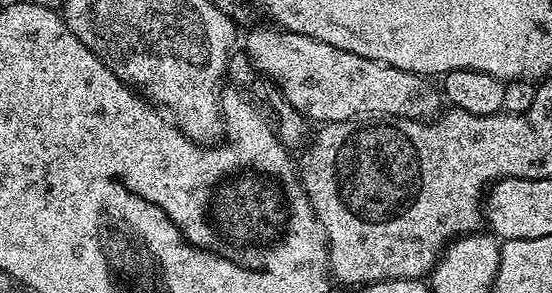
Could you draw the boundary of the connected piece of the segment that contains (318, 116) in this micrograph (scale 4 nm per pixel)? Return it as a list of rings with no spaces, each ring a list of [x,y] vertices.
[[[275,25],[259,27],[247,35],[247,55],[251,63],[263,75],[268,75],[279,86],[282,98],[293,109],[297,109],[309,121],[316,119],[316,124],[350,123],[364,117],[390,117],[393,119],[417,119],[427,121],[440,110],[441,95],[430,78],[414,75],[411,71],[390,67],[365,57],[357,57],[357,53],[345,53],[345,49],[337,49],[333,45],[325,45],[325,41],[317,41],[313,37],[305,37],[301,33],[284,31]]]

